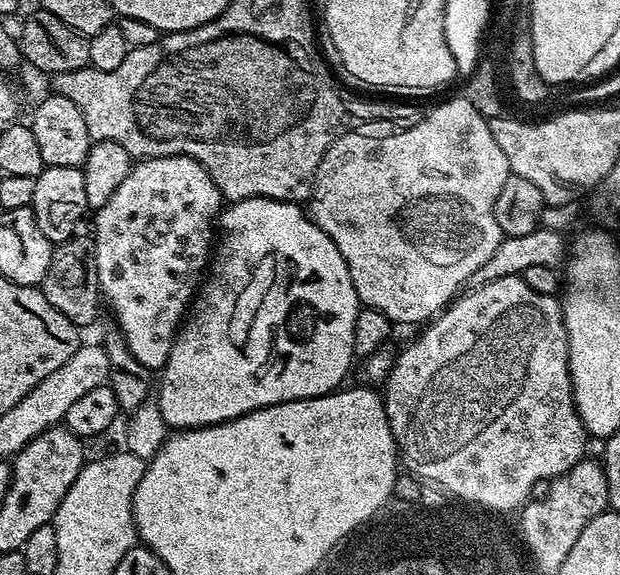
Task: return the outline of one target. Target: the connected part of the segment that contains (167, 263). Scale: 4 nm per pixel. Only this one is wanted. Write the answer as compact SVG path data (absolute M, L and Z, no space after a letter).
M148 157L132 164L129 175L125 175L121 187L117 187L117 191L113 191L113 195L109 198L109 203L105 203L105 207L94 210L95 233L93 232L93 240L95 243L95 258L97 259L99 292L102 300L106 304L107 301L111 304L111 309L115 312L116 322L114 321L114 324L119 332L123 334L129 351L133 351L133 359L137 359L137 363L141 363L146 369L152 371L162 370L163 365L169 359L171 342L174 341L180 324L197 293L197 285L194 285L194 281L197 280L196 282L198 282L208 268L209 258L213 253L213 226L216 224L223 204L224 199L220 195L218 187L205 171L205 167L201 167L201 163L197 163L191 157Z

